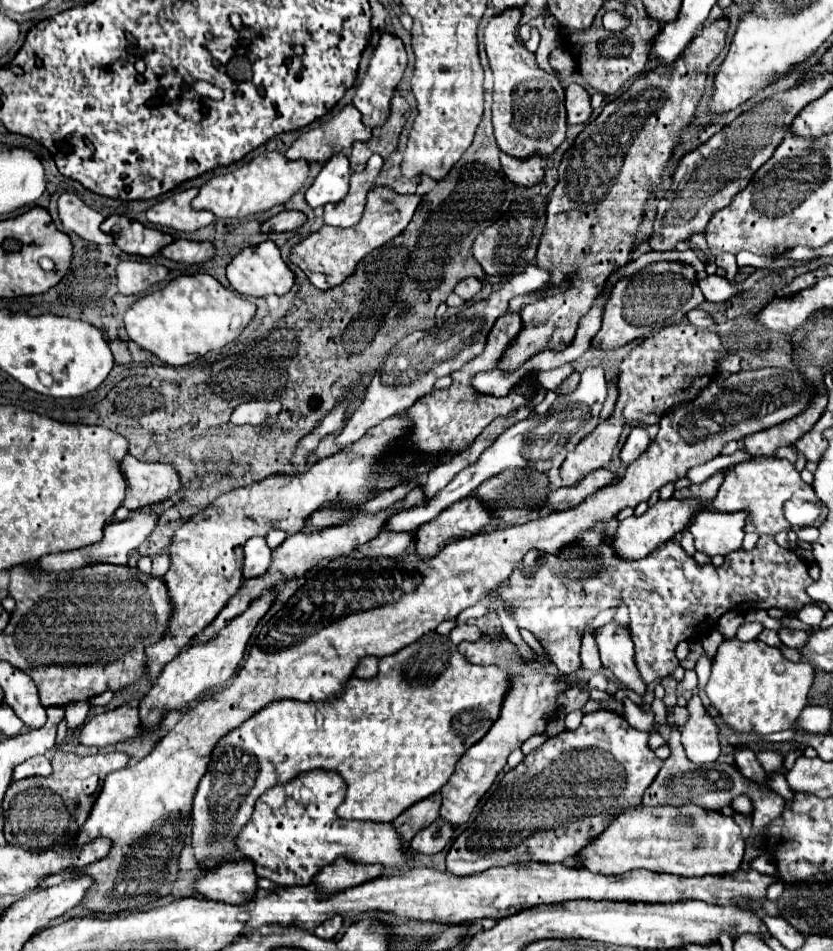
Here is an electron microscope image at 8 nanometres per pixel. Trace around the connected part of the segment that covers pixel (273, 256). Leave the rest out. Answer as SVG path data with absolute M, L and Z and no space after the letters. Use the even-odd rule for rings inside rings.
M263 241L257 247L247 247L237 257L233 257L233 261L227 265L227 279L235 291L247 297L267 297L271 293L285 295L295 285L295 275L283 261L281 251L273 241Z

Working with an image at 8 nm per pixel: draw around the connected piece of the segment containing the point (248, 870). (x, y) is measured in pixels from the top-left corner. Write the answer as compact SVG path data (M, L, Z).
M249 859L229 861L223 867L205 873L197 883L195 889L213 901L223 901L229 905L245 905L257 887L257 873L255 865Z

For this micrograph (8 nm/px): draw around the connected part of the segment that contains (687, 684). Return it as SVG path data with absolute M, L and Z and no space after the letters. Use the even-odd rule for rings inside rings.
M686 670L683 680L677 686L677 697L683 697L685 690L693 690L697 687L698 678L694 670Z

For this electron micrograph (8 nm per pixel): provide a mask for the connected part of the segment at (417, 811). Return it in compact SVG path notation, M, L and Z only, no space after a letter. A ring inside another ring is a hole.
M433 793L427 799L411 805L405 813L401 813L395 823L399 825L405 841L411 841L415 829L421 829L421 825L429 825L437 819L441 809L441 793Z

